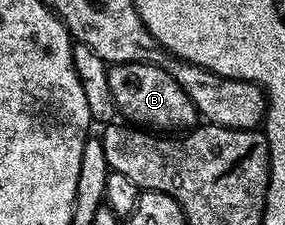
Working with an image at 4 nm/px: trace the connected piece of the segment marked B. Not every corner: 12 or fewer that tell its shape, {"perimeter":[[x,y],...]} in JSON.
{"perimeter":[[112,64],[120,118],[148,131],[195,128],[189,95],[160,65]]}

